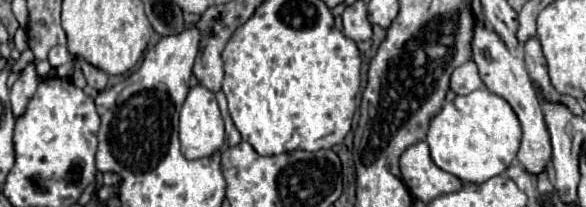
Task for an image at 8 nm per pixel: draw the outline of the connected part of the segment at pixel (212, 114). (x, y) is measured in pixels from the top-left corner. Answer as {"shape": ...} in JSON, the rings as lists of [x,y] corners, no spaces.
{"shape":[[[202,85],[190,87],[188,97],[182,105],[180,111],[180,143],[182,143],[182,155],[186,159],[202,159],[208,157],[216,151],[220,151],[220,147],[224,145],[226,133],[224,133],[224,119],[220,115],[216,97],[212,91],[208,91]]]}

